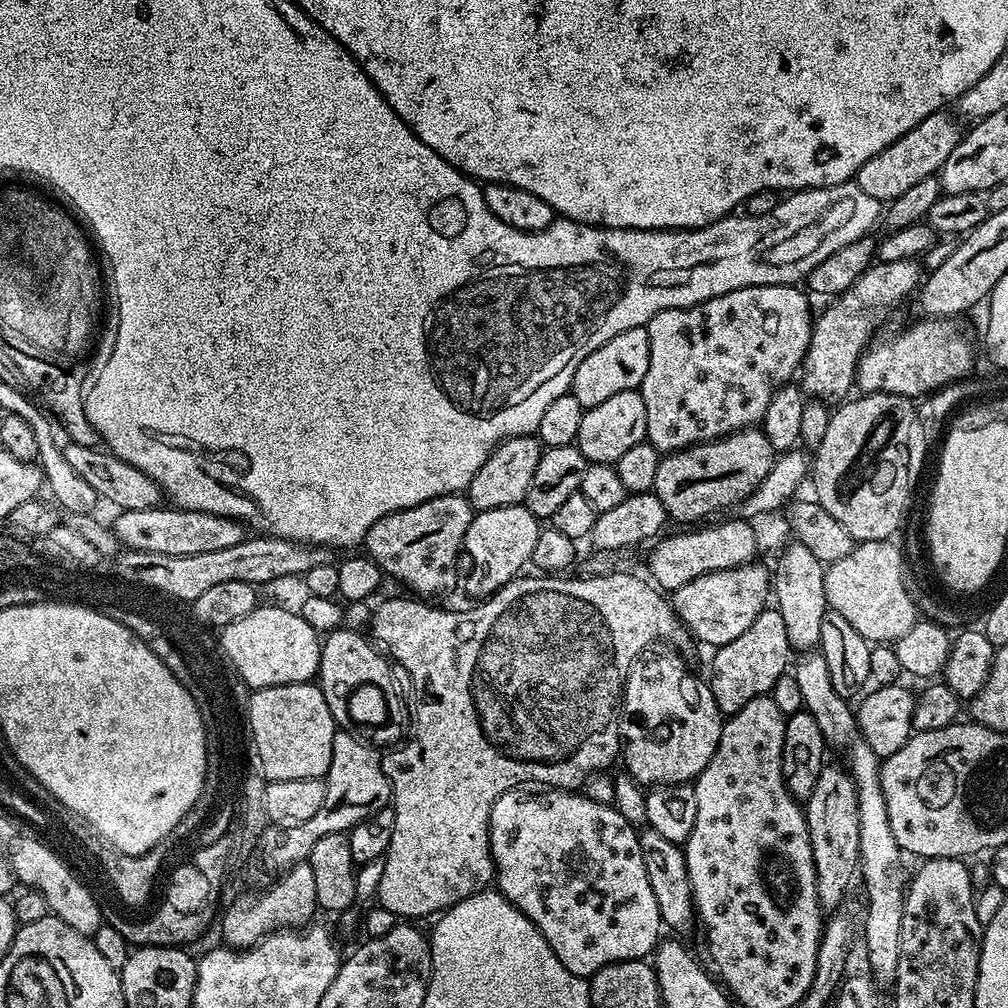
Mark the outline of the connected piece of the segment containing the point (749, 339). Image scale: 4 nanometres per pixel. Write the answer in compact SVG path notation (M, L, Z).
M763 284L762 286L739 288L689 308L662 310L646 325L650 338L650 366L646 370L646 378L642 378L638 391L646 406L647 443L655 446L660 453L667 454L682 451L684 448L695 446L695 444L718 440L744 429L751 429L763 421L766 408L770 406L770 398L774 398L776 391L783 388L801 371L804 355L808 352L808 343L812 337L814 311L812 312L811 306L808 305L807 298L809 299L809 297L803 291L800 293L798 289L799 287L790 284Z

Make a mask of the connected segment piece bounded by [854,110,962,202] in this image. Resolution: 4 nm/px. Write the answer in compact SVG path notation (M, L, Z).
M941 110L930 114L930 118L922 118L922 122L918 122L914 130L902 134L898 142L886 146L886 150L874 154L874 158L862 162L862 166L856 171L854 182L865 194L870 194L870 198L891 202L906 194L906 190L911 190L916 183L922 182L922 178L937 175L946 158L950 158L950 150L958 146L962 135L962 128L948 114Z

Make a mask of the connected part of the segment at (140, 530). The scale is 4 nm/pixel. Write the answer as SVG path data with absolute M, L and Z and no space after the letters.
M157 506L146 510L123 510L110 527L121 545L133 552L153 552L185 556L186 554L210 554L210 550L226 550L226 546L238 546L246 539L241 525L226 516L215 516L175 506Z

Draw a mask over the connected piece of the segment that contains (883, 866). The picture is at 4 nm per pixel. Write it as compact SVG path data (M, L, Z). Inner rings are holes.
M819 650L805 651L800 661L795 661L794 675L802 690L804 707L822 729L825 745L829 749L837 748L844 755L843 763L851 776L856 793L858 794L858 846L860 847L859 875L864 876L864 884L868 887L868 917L864 920L862 940L868 943L868 968L877 985L895 985L898 958L902 954L902 930L900 919L904 909L904 897L901 889L892 888L896 880L892 871L896 863L902 859L898 842L894 842L894 830L890 830L890 818L886 814L886 798L880 785L881 757L866 746L866 738L862 738L860 729L856 726L856 714L845 697L834 690L834 682L830 682L830 666L826 666L826 658Z

